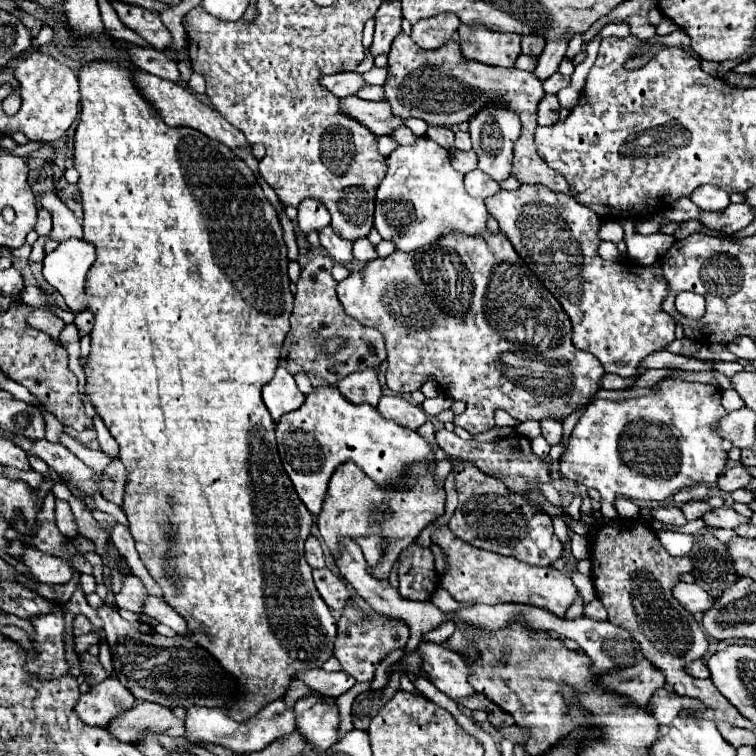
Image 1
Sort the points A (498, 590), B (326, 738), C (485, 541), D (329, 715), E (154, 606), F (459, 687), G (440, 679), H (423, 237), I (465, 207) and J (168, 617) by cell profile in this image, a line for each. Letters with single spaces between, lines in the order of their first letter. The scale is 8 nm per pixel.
A
B D
C
E J
F G
H I

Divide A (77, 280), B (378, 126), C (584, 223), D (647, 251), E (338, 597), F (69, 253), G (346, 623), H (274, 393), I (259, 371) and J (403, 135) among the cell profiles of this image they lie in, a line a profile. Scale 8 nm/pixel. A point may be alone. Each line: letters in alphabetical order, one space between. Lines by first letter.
A F
B
C
D
E
G
H
I
J

